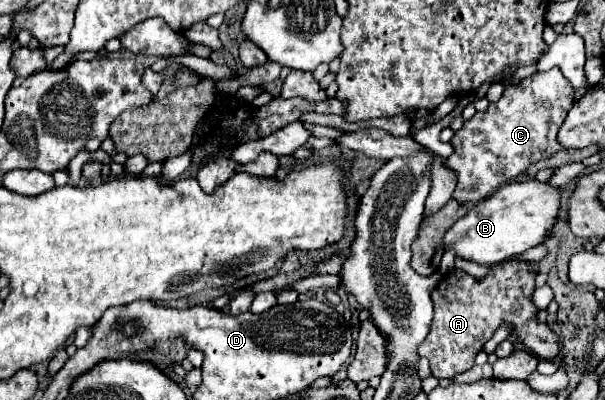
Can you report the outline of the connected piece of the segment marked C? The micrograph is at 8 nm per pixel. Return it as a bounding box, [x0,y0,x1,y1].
[445,68,573,202]

